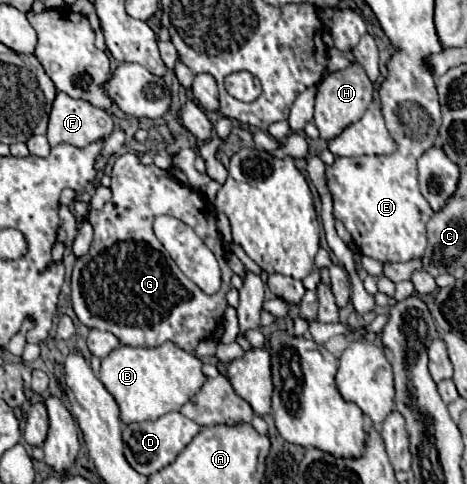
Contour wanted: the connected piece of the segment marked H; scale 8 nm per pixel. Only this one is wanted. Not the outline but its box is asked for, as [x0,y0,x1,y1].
[315,64,375,142]

